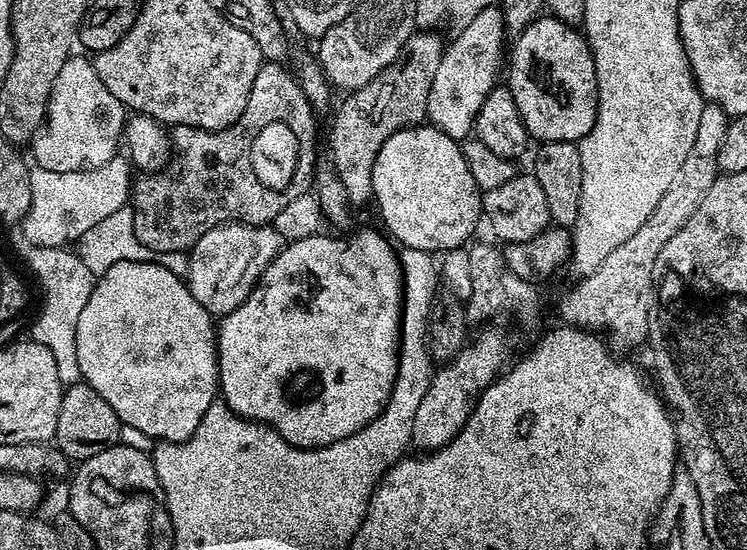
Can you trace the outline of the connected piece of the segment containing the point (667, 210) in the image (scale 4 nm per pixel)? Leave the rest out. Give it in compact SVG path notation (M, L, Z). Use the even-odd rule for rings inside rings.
M705 103L702 118L698 121L698 134L694 137L694 146L690 146L690 154L686 154L686 162L678 169L676 177L670 181L670 190L662 194L662 202L654 206L654 214L642 222L642 227L622 246L618 246L606 257L606 262L598 266L590 275L577 279L576 285L565 296L560 304L560 316L565 325L583 328L597 334L606 334L613 345L624 348L636 348L643 345L648 338L648 319L654 311L654 266L658 254L662 254L662 246L686 226L690 214L698 210L698 202L714 186L717 176L721 175L718 166L718 150L722 146L722 138L726 138L726 130L730 117L718 105Z

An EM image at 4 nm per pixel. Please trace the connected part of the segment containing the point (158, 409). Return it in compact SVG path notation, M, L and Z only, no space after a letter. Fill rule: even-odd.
M122 261L98 276L96 284L90 294L90 302L82 310L82 315L78 318L78 334L76 335L76 349L78 350L78 366L83 383L89 384L106 402L110 402L110 410L118 414L121 424L135 426L142 430L142 434L150 434L153 441L166 444L177 444L194 434L210 406L218 396L218 381L220 369L218 367L218 328L214 323L214 318L190 294L187 283L181 277L175 276L163 266L148 263L146 261Z

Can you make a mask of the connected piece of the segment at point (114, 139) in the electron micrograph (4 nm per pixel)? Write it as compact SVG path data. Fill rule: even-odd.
M69 55L62 70L58 70L58 74L52 78L48 115L31 145L31 159L35 167L42 170L89 172L104 168L106 162L110 162L121 151L126 123L125 106L118 102L118 98L114 98L114 94L110 94L110 90L106 90L102 78L98 78L95 63L80 56Z

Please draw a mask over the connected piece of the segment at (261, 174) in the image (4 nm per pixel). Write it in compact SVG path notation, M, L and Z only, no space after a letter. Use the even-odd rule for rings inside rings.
M280 62L261 63L258 70L258 78L254 78L254 86L250 86L250 99L246 102L246 110L233 122L229 128L224 128L221 132L201 132L199 128L187 128L181 124L175 125L170 132L170 162L165 163L163 167L154 172L140 174L135 177L132 185L132 195L130 197L130 207L133 210L134 234L138 236L142 245L149 247L154 252L185 252L187 253L206 234L206 230L214 230L223 224L233 222L243 222L245 224L271 224L274 218L278 218L279 212L287 206L288 203L294 202L294 198L302 198L309 195L314 188L314 173L318 167L316 152L312 149L312 131L316 128L316 120L312 103L302 94L298 86L295 75L291 71L284 72L285 65ZM256 120L260 124L268 127L268 132L272 137L268 140L268 148L259 148L260 132L256 129Z

